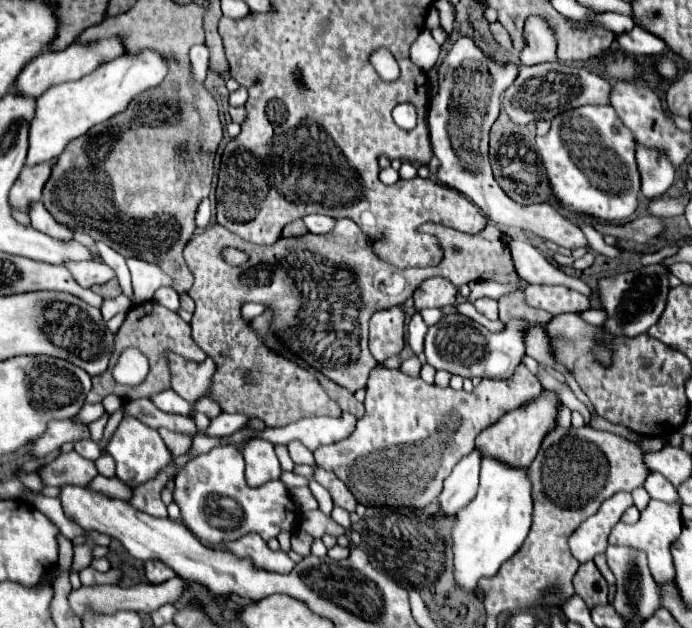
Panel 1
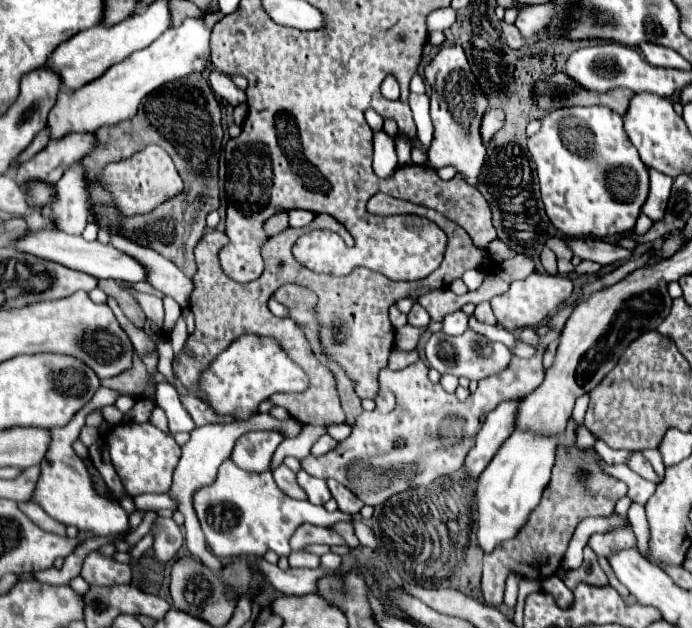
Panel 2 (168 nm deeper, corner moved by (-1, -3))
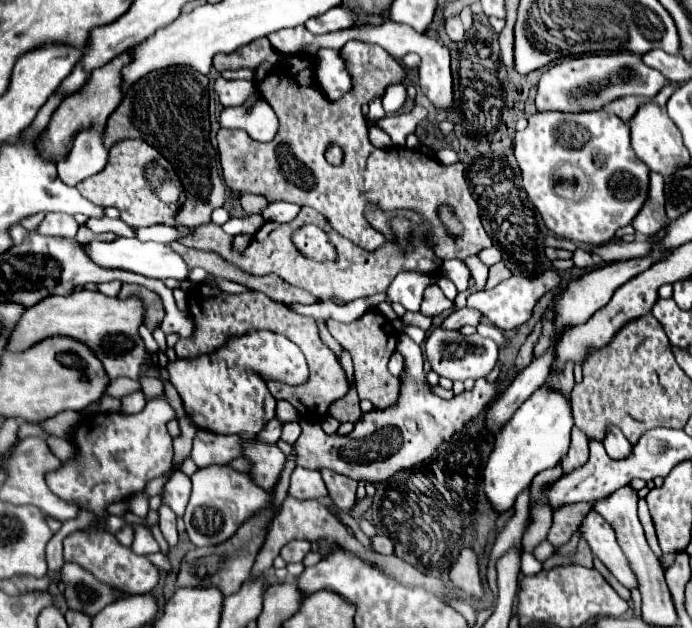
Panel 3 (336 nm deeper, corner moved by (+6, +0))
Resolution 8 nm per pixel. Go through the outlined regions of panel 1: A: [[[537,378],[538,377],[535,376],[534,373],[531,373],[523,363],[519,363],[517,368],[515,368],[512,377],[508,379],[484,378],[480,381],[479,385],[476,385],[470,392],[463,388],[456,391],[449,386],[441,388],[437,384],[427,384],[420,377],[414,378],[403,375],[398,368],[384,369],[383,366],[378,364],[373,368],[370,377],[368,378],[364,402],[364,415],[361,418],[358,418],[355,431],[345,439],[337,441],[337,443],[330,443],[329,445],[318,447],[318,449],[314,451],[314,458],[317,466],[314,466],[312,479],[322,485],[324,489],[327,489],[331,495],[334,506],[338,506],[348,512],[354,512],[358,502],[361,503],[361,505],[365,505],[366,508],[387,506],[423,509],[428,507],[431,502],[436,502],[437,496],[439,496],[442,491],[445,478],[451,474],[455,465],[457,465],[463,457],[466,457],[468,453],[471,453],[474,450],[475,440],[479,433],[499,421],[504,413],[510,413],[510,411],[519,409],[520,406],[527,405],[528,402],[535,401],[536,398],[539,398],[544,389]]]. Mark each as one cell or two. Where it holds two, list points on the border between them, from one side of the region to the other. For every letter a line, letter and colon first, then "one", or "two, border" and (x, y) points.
A: two, border (317, 466), (330, 470), (358, 501)

